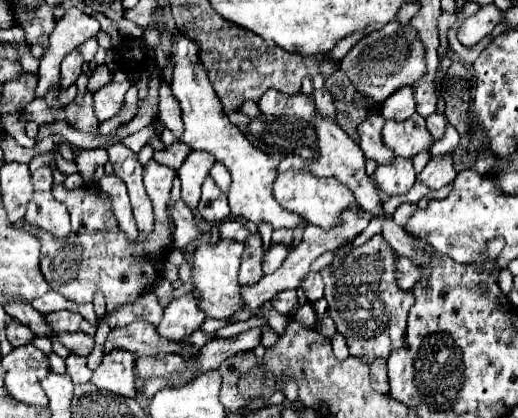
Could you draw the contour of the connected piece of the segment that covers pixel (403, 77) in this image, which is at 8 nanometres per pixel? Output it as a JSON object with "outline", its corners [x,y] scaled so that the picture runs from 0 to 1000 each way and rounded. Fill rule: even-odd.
{"outline":[[[755,50],[739,69],[701,89],[674,127],[674,136],[658,146],[658,165],[674,175],[678,194],[701,232],[720,237],[724,246],[739,246],[766,213],[797,203],[820,179],[820,117],[793,60],[770,60]]]}

